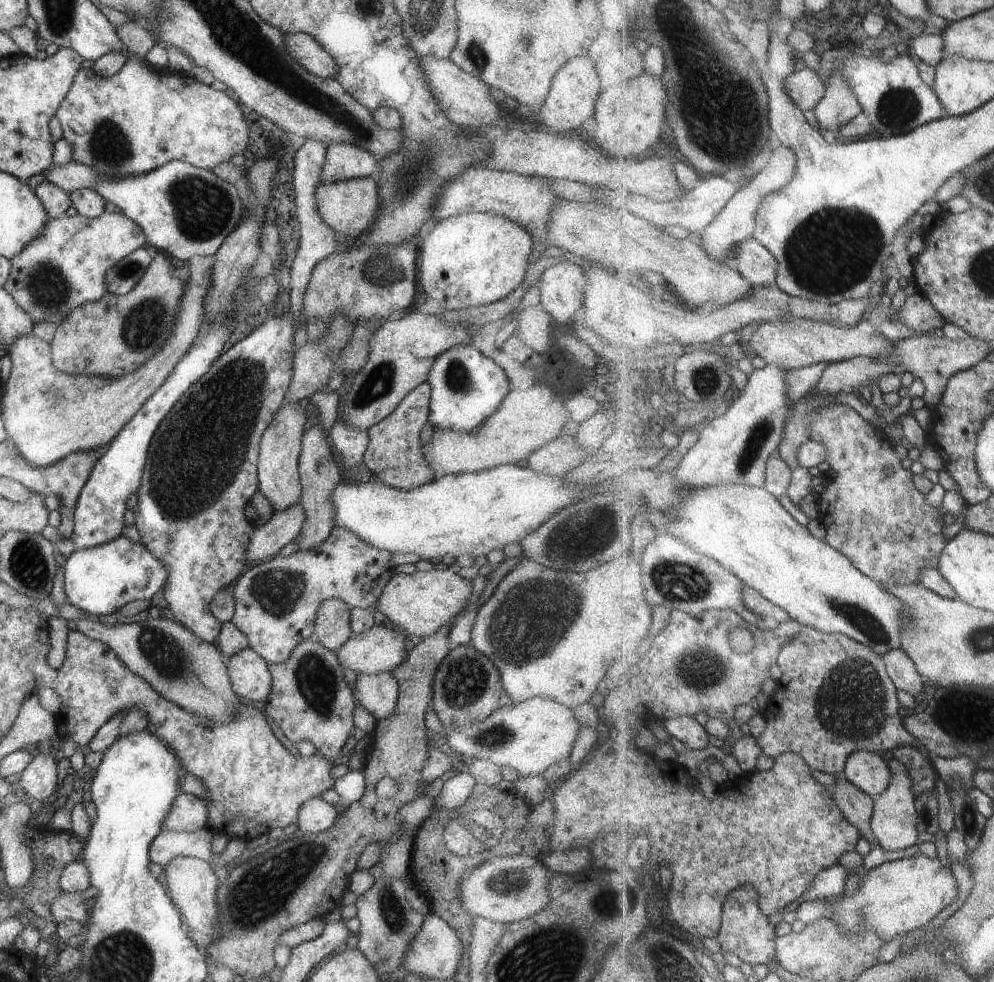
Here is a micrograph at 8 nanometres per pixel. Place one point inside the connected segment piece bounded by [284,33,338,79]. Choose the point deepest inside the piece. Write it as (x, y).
(305, 51)

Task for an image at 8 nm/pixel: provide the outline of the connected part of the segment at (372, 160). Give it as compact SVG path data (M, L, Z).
M331 141L326 146L319 181L323 184L325 181L374 176L378 164L376 156L368 150L348 142Z

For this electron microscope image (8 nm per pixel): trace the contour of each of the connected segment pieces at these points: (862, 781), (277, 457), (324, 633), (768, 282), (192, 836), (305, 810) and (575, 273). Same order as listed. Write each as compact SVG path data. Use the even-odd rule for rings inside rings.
M857 751L846 762L846 777L869 796L880 797L891 784L892 770L880 753Z
M297 402L283 403L261 435L256 463L258 491L268 500L273 511L288 509L298 502L301 494L297 467L305 412L297 406Z
M338 597L325 599L319 605L314 622L313 638L327 650L337 650L349 637L350 609Z
M757 239L743 241L732 254L736 256L737 270L753 284L772 287L778 284L778 260Z
M203 826L193 832L177 832L172 830L160 830L151 841L148 848L148 857L151 863L165 866L176 856L203 859L211 858L211 837L219 834Z
M320 796L308 798L296 811L298 829L305 833L320 833L329 828L338 814Z
M569 261L546 266L540 274L538 287L540 306L551 319L568 324L581 311L586 287L583 267Z

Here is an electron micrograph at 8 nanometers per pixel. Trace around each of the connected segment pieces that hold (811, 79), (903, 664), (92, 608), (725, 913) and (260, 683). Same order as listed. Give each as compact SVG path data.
M799 67L786 80L789 96L801 107L801 110L814 110L826 95L826 82L816 71L808 67Z
M903 649L892 650L882 657L889 676L899 690L905 690L913 696L923 692L922 674L917 670L913 659Z
M123 535L112 541L94 547L81 547L74 549L62 567L63 592L66 602L77 607L80 611L92 615L105 615L112 618L114 612L124 604L141 599L150 599L157 590L164 587L167 571L141 542L133 542Z
M753 885L740 886L727 895L722 909L722 925L715 938L721 954L735 954L741 961L753 966L769 966L774 961L777 928L760 907L760 902L760 894Z
M247 646L225 659L233 692L244 702L261 702L269 694L271 679L268 664Z

